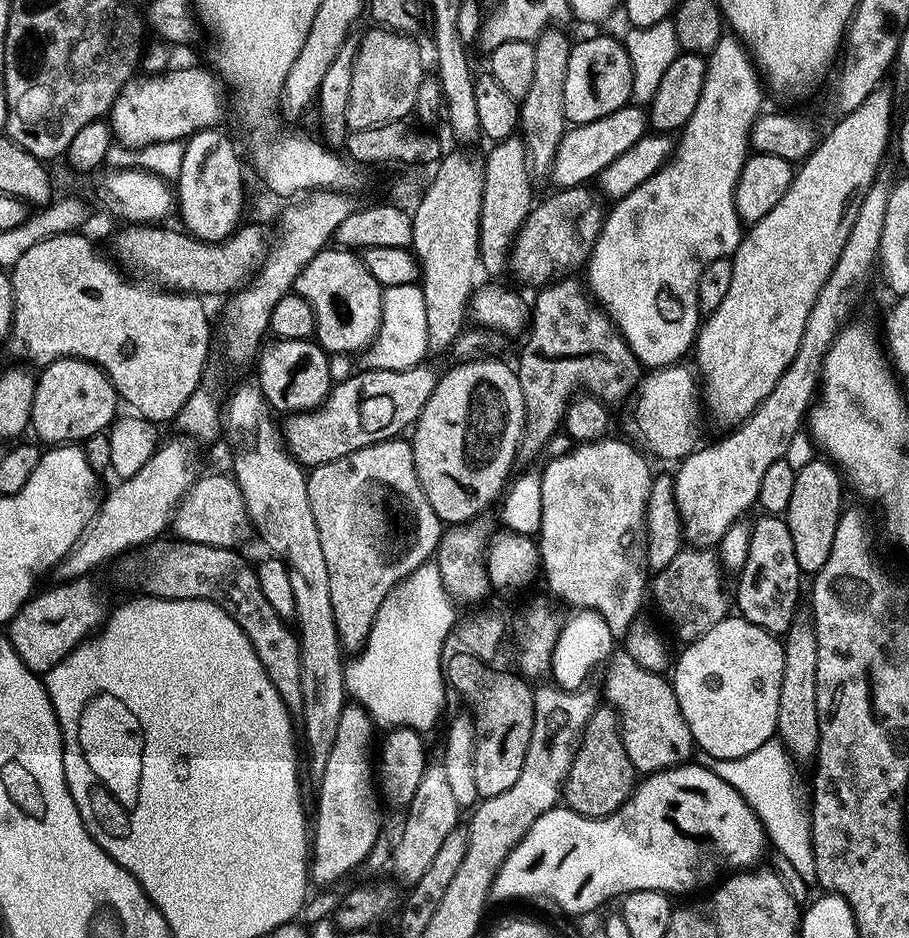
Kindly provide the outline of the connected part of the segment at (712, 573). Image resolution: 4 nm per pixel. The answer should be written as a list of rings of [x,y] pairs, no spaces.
[[[681,547],[670,566],[659,569],[653,576],[656,577],[650,580],[650,600],[656,603],[657,610],[668,619],[669,626],[683,642],[696,640],[729,615],[730,588],[724,585],[726,569],[711,547]]]

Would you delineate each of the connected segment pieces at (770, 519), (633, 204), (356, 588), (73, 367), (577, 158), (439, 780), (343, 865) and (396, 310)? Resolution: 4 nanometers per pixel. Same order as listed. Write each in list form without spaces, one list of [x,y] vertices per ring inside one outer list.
[[[760,514],[752,524],[750,534],[750,554],[740,567],[736,588],[734,584],[734,604],[739,615],[754,626],[773,634],[787,632],[796,617],[796,609],[801,607],[800,579],[802,573],[798,558],[794,558],[794,538],[790,538],[790,526],[780,514]]]
[[[725,34],[720,37],[718,46],[714,46],[712,52],[707,53],[707,64],[705,66],[705,81],[702,82],[701,97],[698,98],[698,104],[694,108],[689,120],[685,122],[682,131],[679,133],[680,142],[674,148],[674,155],[659,168],[656,173],[648,180],[642,182],[632,192],[617,199],[611,205],[610,211],[604,217],[604,225],[600,231],[600,236],[596,239],[596,245],[592,251],[592,257],[589,258],[586,265],[586,273],[588,272],[587,287],[590,289],[591,295],[602,305],[603,311],[612,319],[612,323],[616,326],[619,334],[623,336],[625,342],[629,346],[629,350],[640,361],[645,369],[653,370],[665,368],[668,365],[675,365],[677,362],[683,361],[684,355],[689,355],[690,349],[693,347],[694,341],[698,335],[698,329],[702,324],[702,313],[700,303],[698,302],[698,282],[700,281],[700,269],[703,265],[731,257],[736,251],[736,247],[740,245],[742,239],[742,221],[740,215],[736,212],[736,183],[740,177],[740,171],[746,159],[746,153],[749,151],[748,132],[752,129],[752,124],[756,117],[762,111],[764,96],[760,93],[762,89],[762,77],[748,51],[735,35]]]
[[[407,439],[379,440],[376,444],[366,446],[362,450],[354,450],[334,462],[318,465],[317,468],[311,469],[307,473],[307,478],[310,510],[314,510],[314,522],[318,522],[318,539],[322,542],[322,554],[326,557],[326,574],[330,574],[330,606],[334,606],[334,622],[340,635],[340,646],[341,649],[348,651],[349,648],[352,654],[356,654],[368,640],[368,635],[374,626],[382,602],[393,595],[397,584],[403,584],[408,575],[414,570],[418,570],[423,564],[429,563],[435,557],[440,537],[446,528],[438,518],[438,514],[434,514],[434,506],[430,506],[430,502],[418,482],[412,446]]]
[[[66,356],[63,360],[53,360],[41,372],[44,373],[39,373],[36,382],[30,425],[31,431],[36,431],[37,441],[48,446],[72,446],[77,442],[89,440],[94,434],[104,432],[117,419],[118,393],[108,375],[100,369],[100,365],[91,364],[88,360],[78,360],[74,356]]]
[[[625,106],[614,110],[614,114],[606,114],[606,118],[569,127],[560,139],[554,159],[557,185],[573,188],[595,181],[604,168],[610,166],[619,155],[630,150],[645,135],[646,112],[640,106]]]
[[[429,763],[422,774],[422,782],[418,782],[418,791],[414,793],[410,806],[403,813],[404,825],[400,828],[400,841],[392,852],[392,868],[396,871],[395,879],[401,885],[416,884],[422,878],[422,874],[426,874],[430,862],[434,862],[434,858],[438,855],[442,841],[461,823],[460,812],[462,806],[454,798],[450,782],[446,782],[443,763]]]
[[[346,706],[342,710],[342,718],[338,718],[338,734],[334,734],[334,746],[330,746],[330,758],[326,758],[324,773],[318,778],[320,784],[320,794],[316,798],[316,824],[314,820],[314,839],[310,844],[310,876],[313,881],[320,884],[332,884],[339,876],[347,874],[351,868],[356,868],[372,852],[372,847],[376,844],[376,839],[380,836],[380,808],[381,801],[378,799],[378,788],[374,783],[374,744],[372,748],[372,728],[374,729],[373,717],[369,715],[367,708],[363,706]]]
[[[412,282],[384,288],[383,322],[379,334],[367,351],[367,365],[376,369],[402,370],[417,367],[429,353],[426,306],[423,289]]]

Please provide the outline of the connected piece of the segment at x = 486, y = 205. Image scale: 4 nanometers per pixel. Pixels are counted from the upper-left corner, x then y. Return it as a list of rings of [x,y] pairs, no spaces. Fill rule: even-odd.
[[[511,136],[495,143],[492,148],[482,166],[483,186],[480,199],[478,249],[480,251],[480,263],[484,266],[487,277],[494,280],[497,279],[494,277],[507,269],[510,247],[534,204],[534,197],[532,198],[532,188],[528,178],[528,176],[530,177],[530,166],[527,162],[527,152],[524,148],[523,139],[518,136]]]

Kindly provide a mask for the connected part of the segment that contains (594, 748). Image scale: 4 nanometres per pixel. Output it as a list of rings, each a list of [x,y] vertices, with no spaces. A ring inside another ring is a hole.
[[[611,706],[597,707],[586,722],[584,736],[576,747],[574,762],[564,780],[562,800],[572,811],[583,816],[603,818],[612,815],[626,803],[637,783],[638,773],[626,754],[620,718]]]

